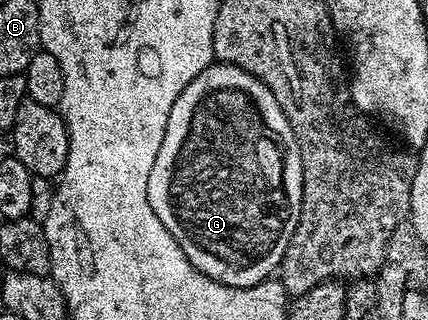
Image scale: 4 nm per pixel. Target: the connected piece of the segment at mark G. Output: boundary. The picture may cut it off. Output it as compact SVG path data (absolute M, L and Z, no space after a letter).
M215 62L213 65L204 68L204 70L187 85L184 89L184 93L180 93L180 97L176 97L176 105L172 105L172 113L168 113L168 129L164 129L164 141L160 145L160 153L156 153L156 162L152 164L152 173L148 173L148 205L152 205L152 213L156 213L156 217L160 217L160 221L164 221L164 229L168 229L168 233L172 233L172 237L176 237L176 241L180 245L180 249L184 249L188 261L192 261L192 265L196 265L196 269L200 269L200 273L204 273L208 277L212 277L217 283L223 283L229 287L255 287L257 283L263 283L265 279L271 278L271 276L279 270L284 253L288 249L288 241L292 241L292 233L298 224L301 204L302 158L300 157L300 149L298 148L296 137L292 133L292 125L288 121L288 117L284 117L284 109L280 109L276 97L272 97L270 90L268 90L259 79L252 77L244 69L219 62Z

